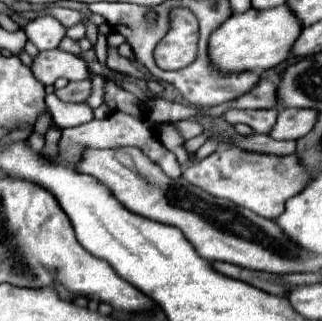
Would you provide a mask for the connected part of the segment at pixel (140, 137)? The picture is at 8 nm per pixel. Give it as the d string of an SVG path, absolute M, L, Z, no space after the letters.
M110 113L106 119L98 121L98 119L92 119L90 123L84 123L84 125L78 125L78 127L72 127L72 129L64 129L62 131L62 139L58 141L58 151L60 151L60 159L66 161L68 165L74 165L78 159L82 159L82 153L86 149L112 149L112 147L138 147L146 157L150 157L156 165L162 167L162 171L176 179L180 175L180 165L178 165L178 171L176 171L176 155L172 151L168 151L158 139L156 135L152 133L150 129L150 123L144 119L144 117L132 117L132 115L126 115L126 113Z

